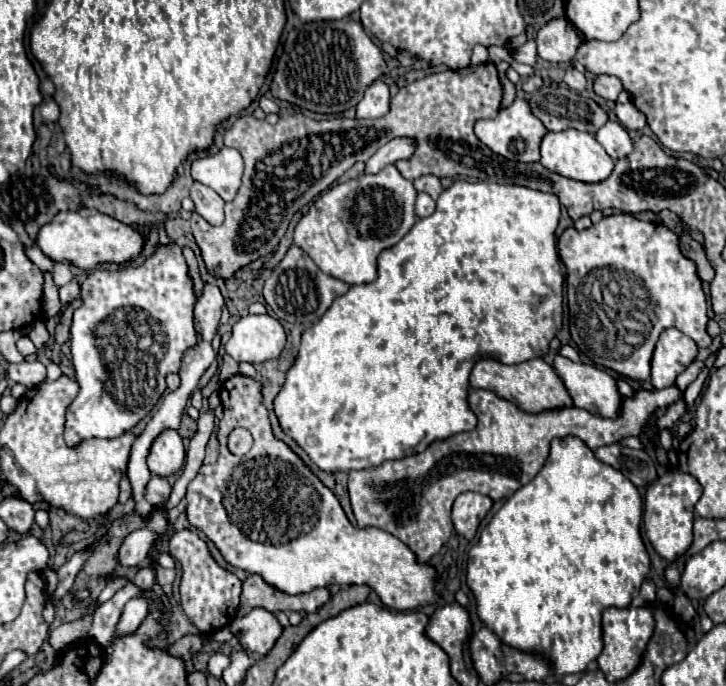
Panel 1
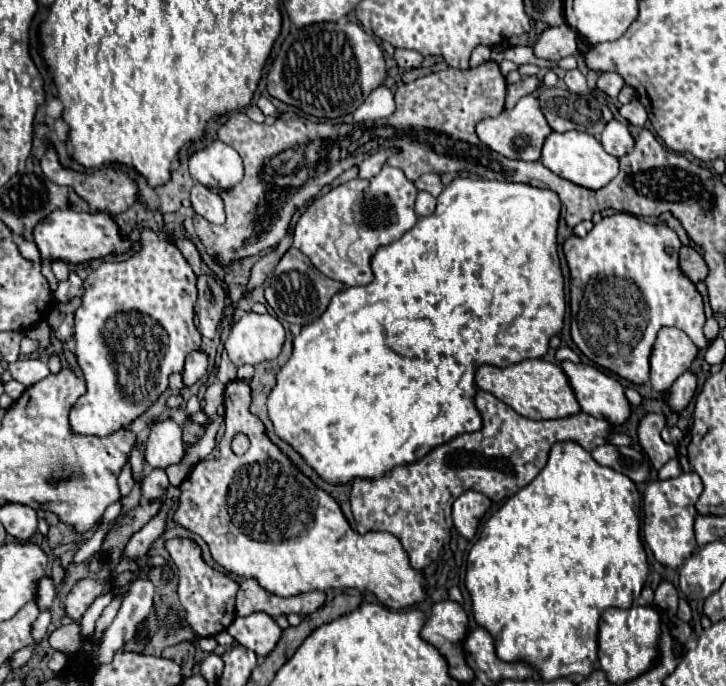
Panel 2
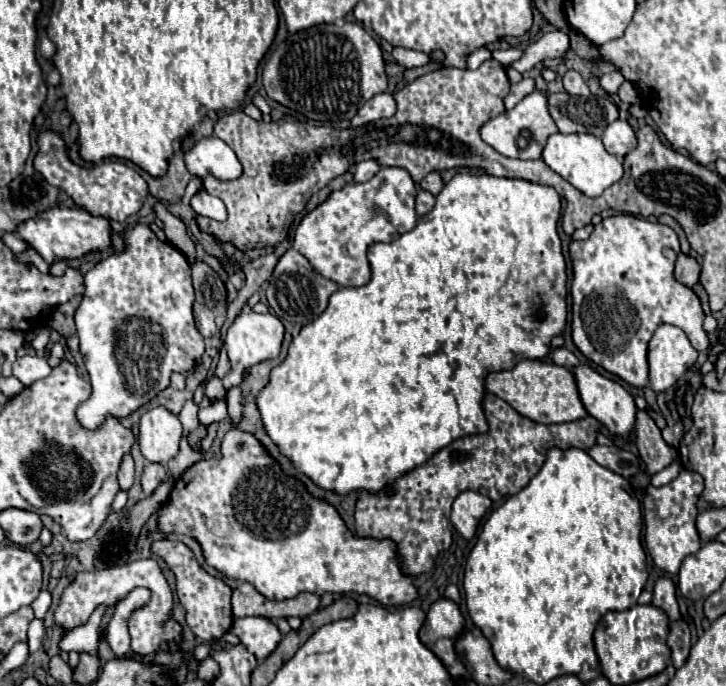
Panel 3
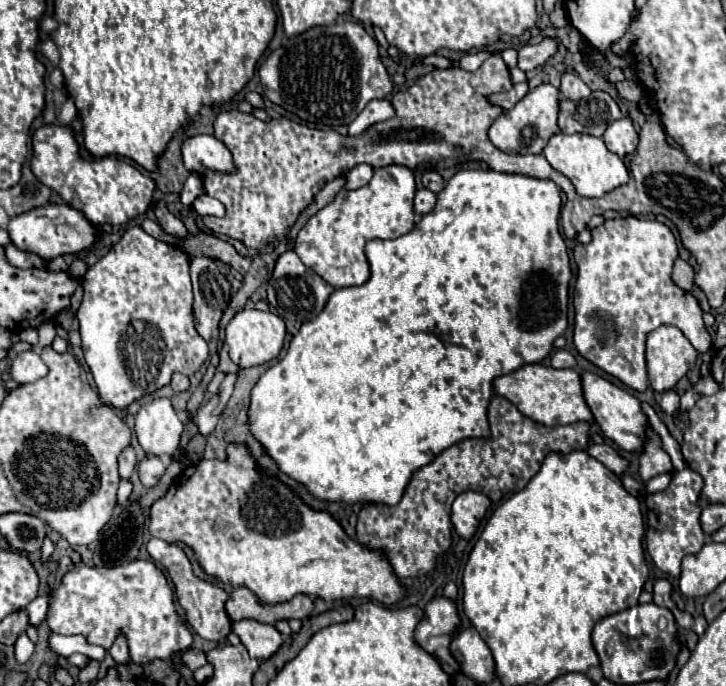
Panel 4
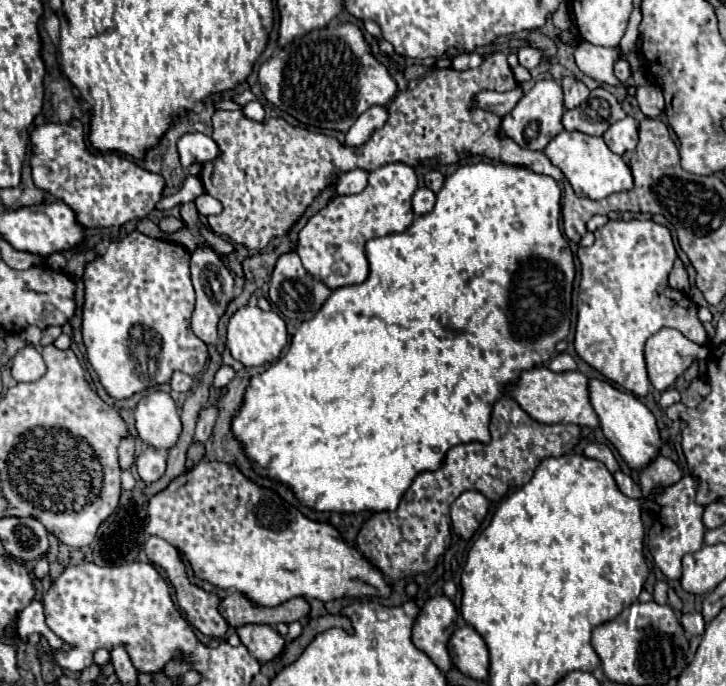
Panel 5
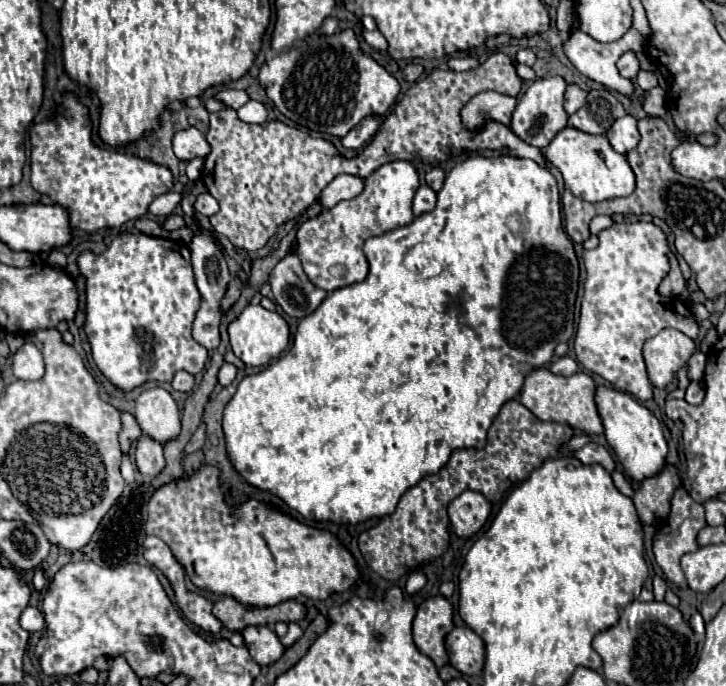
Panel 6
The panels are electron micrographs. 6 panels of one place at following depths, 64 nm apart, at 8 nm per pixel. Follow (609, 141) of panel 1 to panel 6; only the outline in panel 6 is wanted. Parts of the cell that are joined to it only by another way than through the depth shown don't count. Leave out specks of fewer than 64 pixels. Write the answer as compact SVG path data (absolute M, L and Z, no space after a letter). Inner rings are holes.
M624 116L624 118L616 120L612 124L612 128L606 132L606 136L608 136L608 140L610 140L610 144L614 146L616 152L628 154L640 142L640 134L638 134L638 128L636 128L636 118Z

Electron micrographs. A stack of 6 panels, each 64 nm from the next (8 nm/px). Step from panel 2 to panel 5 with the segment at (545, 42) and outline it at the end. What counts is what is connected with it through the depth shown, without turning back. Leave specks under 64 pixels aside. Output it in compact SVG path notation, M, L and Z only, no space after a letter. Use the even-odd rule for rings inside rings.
M526 46L526 48L520 48L520 52L518 52L518 60L520 60L520 64L522 64L524 68L532 70L532 68L536 68L536 66L540 64L540 60L542 60L542 52L540 52L538 48L530 48L530 46Z

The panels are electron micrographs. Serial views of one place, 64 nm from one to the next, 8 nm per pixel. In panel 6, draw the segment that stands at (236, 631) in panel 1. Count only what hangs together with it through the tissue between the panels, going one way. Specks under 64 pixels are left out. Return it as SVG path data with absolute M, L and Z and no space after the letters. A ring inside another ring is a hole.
M248 626L244 630L244 640L246 640L246 648L250 650L252 658L260 666L274 664L284 654L284 646L280 644L280 638L276 636L276 632L272 632L266 626L262 628Z

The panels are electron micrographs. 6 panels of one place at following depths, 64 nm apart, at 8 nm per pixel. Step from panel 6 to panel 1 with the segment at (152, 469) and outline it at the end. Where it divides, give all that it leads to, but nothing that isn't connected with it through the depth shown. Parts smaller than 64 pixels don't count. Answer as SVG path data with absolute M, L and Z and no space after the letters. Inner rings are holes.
M152 476L150 482L146 484L146 500L152 504L152 506L158 506L162 504L164 500L168 500L170 496L170 484L168 484L168 478L164 476Z

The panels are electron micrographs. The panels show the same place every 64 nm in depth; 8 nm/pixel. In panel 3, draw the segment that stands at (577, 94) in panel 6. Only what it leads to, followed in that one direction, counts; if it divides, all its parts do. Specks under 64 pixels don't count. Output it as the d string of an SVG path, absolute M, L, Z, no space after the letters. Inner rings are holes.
M568 70L564 74L562 82L564 82L564 90L568 94L572 94L572 96L588 96L590 94L590 90L586 86L586 80L578 72L574 72L574 70Z

